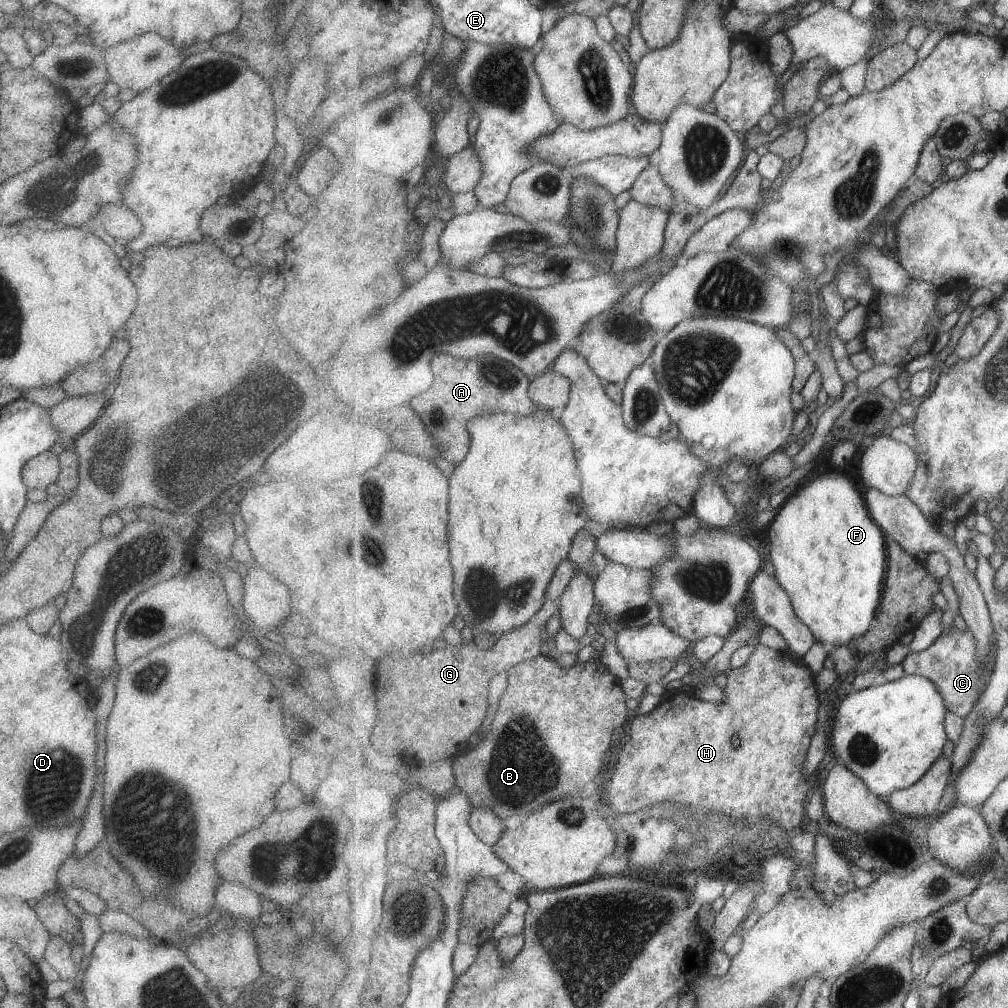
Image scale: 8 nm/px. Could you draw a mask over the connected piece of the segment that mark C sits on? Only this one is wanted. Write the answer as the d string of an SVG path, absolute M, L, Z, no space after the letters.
M968 626L967 632L961 632L956 628L950 632L946 630L945 634L941 635L929 648L923 652L908 654L901 664L905 674L926 676L932 680L946 698L949 710L965 719L975 708L993 674L998 649L996 636L997 634L992 637L994 654L988 659L989 665L985 665L978 659L978 642L974 632Z

